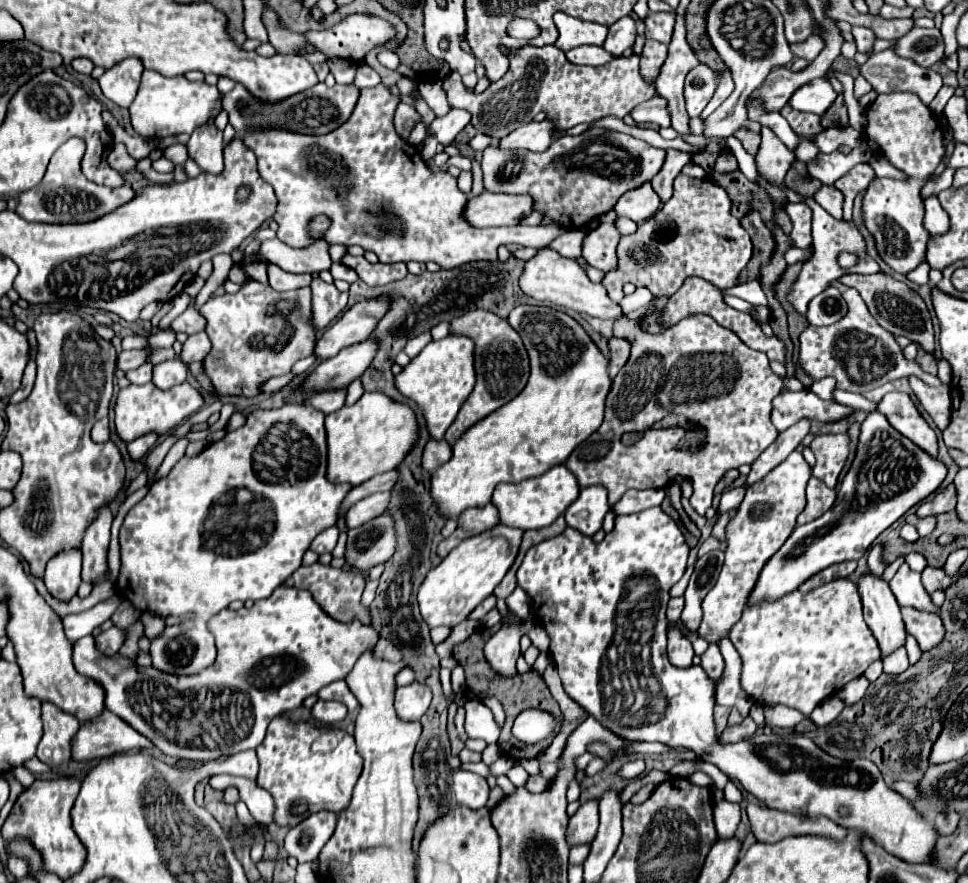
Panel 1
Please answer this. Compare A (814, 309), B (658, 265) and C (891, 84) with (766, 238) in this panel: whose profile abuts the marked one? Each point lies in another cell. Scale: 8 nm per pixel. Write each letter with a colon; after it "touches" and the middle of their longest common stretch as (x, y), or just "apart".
A: apart
B: touches (752, 248)
C: apart

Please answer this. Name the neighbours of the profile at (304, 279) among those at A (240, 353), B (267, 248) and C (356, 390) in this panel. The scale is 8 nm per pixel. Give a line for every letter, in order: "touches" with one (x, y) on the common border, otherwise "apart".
A: touches (287, 290)
B: touches (288, 270)
C: apart

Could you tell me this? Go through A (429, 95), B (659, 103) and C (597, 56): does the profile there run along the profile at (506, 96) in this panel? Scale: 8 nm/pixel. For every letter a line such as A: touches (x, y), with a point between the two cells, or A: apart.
A: touches (448, 101)
B: touches (642, 102)
C: touches (586, 64)

